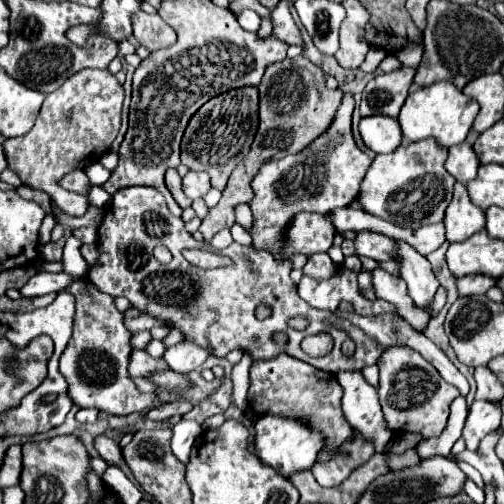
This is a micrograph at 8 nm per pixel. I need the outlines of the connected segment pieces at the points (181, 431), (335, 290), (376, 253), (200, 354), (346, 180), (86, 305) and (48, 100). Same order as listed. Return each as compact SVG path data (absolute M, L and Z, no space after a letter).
M179 420L175 426L173 426L173 436L171 439L171 448L174 453L183 464L189 462L189 456L193 447L193 442L197 440L197 436L203 432L201 424L199 422L193 422L193 420Z
M339 270L337 276L331 276L329 280L313 280L309 276L303 276L297 284L297 290L307 304L319 310L335 312L341 300L351 302L355 306L355 312L361 316L381 316L387 312L391 314L395 310L395 306L389 302L371 302L365 296L361 296L357 286L357 274L349 270Z
M363 230L355 238L355 246L357 246L359 256L367 256L367 258L373 258L377 262L393 260L393 240L389 240L383 234Z
M181 342L177 346L171 346L163 358L171 370L187 374L187 372L199 368L209 356L211 356L211 352L207 348L201 348L193 342Z
M343 92L333 124L321 136L317 136L313 144L309 144L297 154L289 154L281 160L271 160L261 166L261 172L253 178L255 198L251 200L255 222L249 234L253 236L255 248L269 248L269 252L281 252L281 232L285 232L285 224L289 224L289 220L293 220L297 212L329 214L335 208L349 206L359 196L361 180L365 178L373 160L365 152L361 152L353 140L353 108L353 94Z
M79 278L67 288L77 298L75 330L61 354L59 372L69 384L69 396L79 408L97 408L111 416L127 416L149 408L155 394L141 394L129 376L131 332L123 324L123 312L115 308L115 298L99 292L87 278Z
M81 70L65 80L61 88L45 96L35 126L17 138L3 142L9 168L17 172L21 182L47 192L69 216L85 214L85 198L59 186L61 176L77 168L85 168L107 154L121 126L123 86L109 70Z

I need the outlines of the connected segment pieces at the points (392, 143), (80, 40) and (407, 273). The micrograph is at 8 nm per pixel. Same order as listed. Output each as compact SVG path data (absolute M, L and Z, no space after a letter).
M377 114L361 118L359 132L365 144L377 154L387 154L387 152L397 150L403 138L397 118L377 116Z
M75 26L75 28L71 28L69 32L67 32L67 38L73 42L73 44L79 44L79 46L83 46L85 44L85 40L87 40L87 36L89 36L89 26L85 28L85 26Z
M397 242L399 246L399 266L401 266L401 278L407 282L409 294L413 298L413 302L419 308L429 310L433 296L439 288L439 280L435 278L431 264L425 256L421 256L415 248L411 248L405 242Z

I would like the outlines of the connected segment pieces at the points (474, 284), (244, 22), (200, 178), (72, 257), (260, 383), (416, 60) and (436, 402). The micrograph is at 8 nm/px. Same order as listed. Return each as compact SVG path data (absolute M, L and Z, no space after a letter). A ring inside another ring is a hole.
M469 274L457 278L457 288L459 296L475 296L475 294L485 294L489 288L495 286L495 278L485 276L485 274Z
M243 10L243 12L237 16L237 20L239 20L241 28L245 28L245 30L249 30L249 32L257 32L257 30L259 30L261 18L259 18L259 14L253 12L253 10Z
M189 170L187 176L183 178L183 192L191 200L203 198L209 192L209 188L211 188L211 184L209 184L209 174L207 172Z
M70 236L63 248L63 271L74 276L85 276L89 266L80 253L83 242L74 236Z
M279 354L273 360L259 360L259 362L253 362L251 366L251 386L249 386L247 398L255 414L289 416L289 418L299 418L309 422L313 428L325 434L323 448L331 446L333 456L353 434L349 422L341 412L341 396L343 396L343 390L333 374L321 372L289 354Z
M423 37L415 45L411 45L408 48L402 50L397 54L397 58L404 66L418 67L424 51Z
M387 348L381 360L377 362L381 378L379 378L379 400L383 404L383 414L387 428L391 432L399 434L421 434L423 438L435 438L439 436L449 418L449 404L459 396L459 390L451 384L447 384L441 374L415 350L411 348ZM407 368L419 368L423 370L429 378L433 378L433 392L427 390L425 382L411 380L411 376L405 372Z

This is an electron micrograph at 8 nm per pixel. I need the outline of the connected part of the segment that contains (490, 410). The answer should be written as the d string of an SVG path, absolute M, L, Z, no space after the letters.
M475 400L463 428L463 438L467 440L467 448L477 452L479 440L491 430L497 430L499 422L501 422L501 404Z

